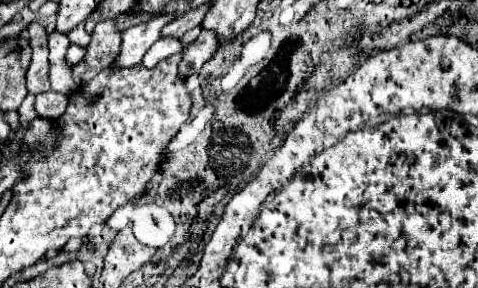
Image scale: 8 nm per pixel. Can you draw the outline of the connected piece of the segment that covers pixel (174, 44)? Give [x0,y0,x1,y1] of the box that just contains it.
[143,38,183,68]

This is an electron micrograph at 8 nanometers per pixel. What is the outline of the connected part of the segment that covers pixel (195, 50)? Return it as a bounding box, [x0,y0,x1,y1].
[179,30,217,78]

